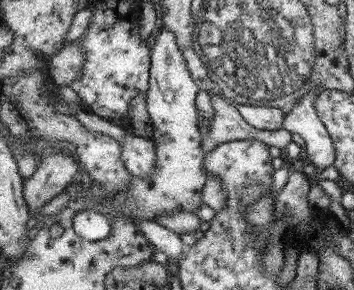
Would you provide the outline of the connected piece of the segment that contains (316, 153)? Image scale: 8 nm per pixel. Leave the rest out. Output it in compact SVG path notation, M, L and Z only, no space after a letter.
M317 86L315 90L306 93L302 101L285 115L283 128L304 139L306 161L325 169L334 165L336 151L332 137L315 111L314 102L322 90L323 86Z

